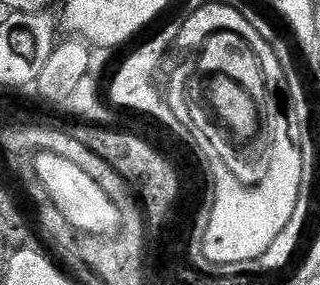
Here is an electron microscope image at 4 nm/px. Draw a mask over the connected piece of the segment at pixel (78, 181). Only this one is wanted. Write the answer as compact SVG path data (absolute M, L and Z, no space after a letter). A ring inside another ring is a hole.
M40 151L34 158L34 164L35 174L51 195L52 202L79 233L89 234L91 237L110 238L121 229L124 214L112 202L112 198L108 198L99 181L84 174L84 170L76 166L76 162L68 162L68 158L60 158L51 152Z

